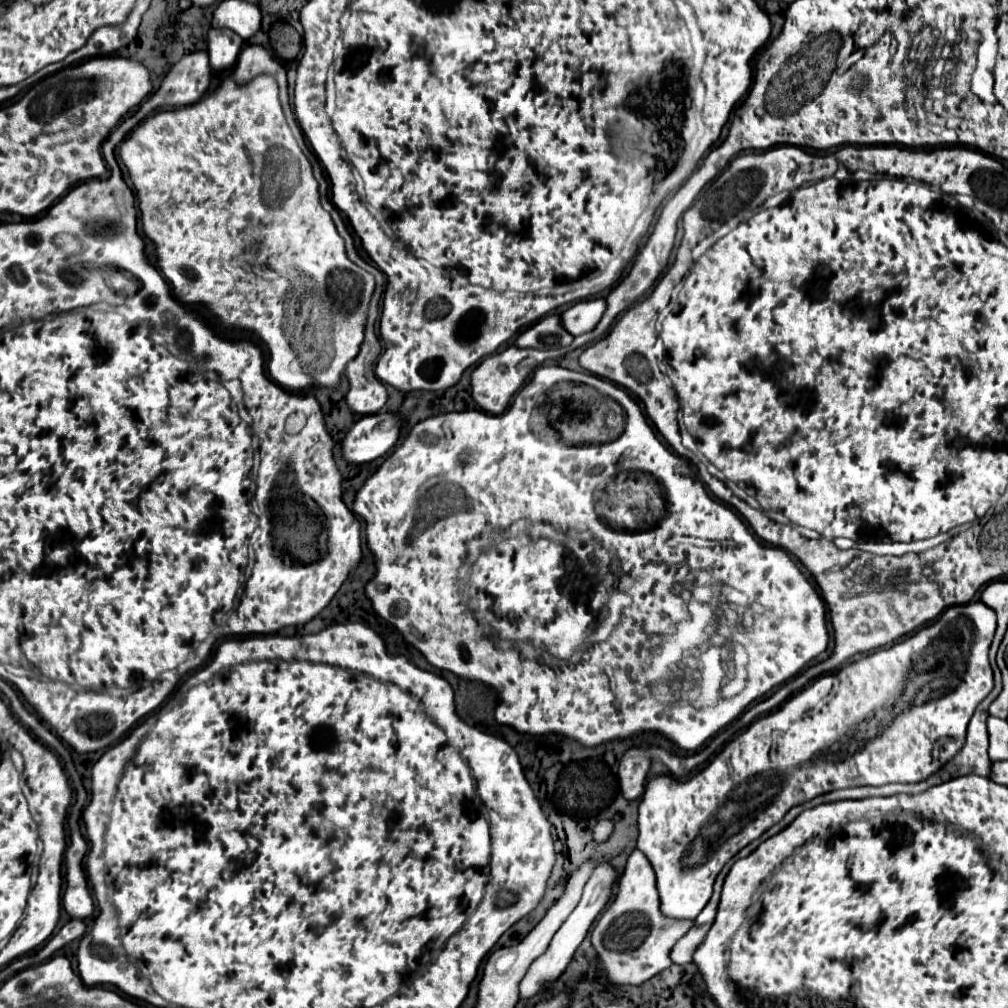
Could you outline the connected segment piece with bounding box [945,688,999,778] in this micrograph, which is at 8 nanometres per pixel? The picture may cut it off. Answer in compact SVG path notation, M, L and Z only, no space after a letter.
M995 688L975 710L969 728L967 728L967 742L963 750L945 766L949 776L963 776L963 774L977 774L989 778L989 736L987 736L987 708L997 698L999 688Z

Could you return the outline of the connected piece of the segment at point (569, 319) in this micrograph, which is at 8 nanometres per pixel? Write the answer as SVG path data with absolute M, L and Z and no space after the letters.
M591 298L591 300L581 300L575 306L571 306L567 312L561 314L561 320L567 332L571 332L573 336L579 336L593 330L599 324L603 314L605 314L605 300Z

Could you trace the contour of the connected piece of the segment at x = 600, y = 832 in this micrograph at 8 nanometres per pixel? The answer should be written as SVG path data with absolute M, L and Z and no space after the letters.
M601 820L595 830L593 830L593 842L595 844L605 844L613 834L613 822L611 820Z

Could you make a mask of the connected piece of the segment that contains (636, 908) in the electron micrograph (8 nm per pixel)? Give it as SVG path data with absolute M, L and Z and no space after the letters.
M633 850L615 890L615 900L599 916L591 942L603 962L605 978L611 984L643 984L659 972L673 966L673 946L695 926L695 920L669 920L661 916L661 900L657 896L657 880L653 866L643 852Z

